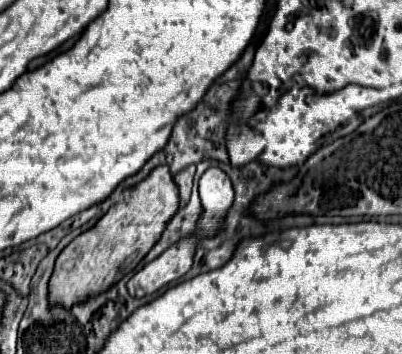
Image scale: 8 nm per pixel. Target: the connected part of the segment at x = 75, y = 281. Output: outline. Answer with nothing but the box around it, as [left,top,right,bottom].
[49,167,179,307]

